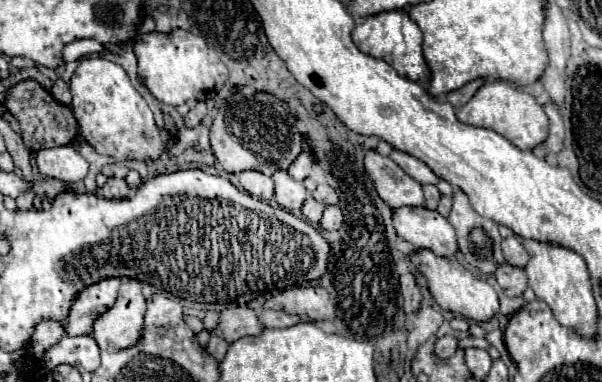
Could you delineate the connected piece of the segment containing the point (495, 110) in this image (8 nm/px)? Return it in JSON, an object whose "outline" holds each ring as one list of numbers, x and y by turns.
{"outline":[[542,75,538,81,524,85,524,87,518,87,510,81,495,80,485,82,476,91,476,95,464,107,460,107,456,111,456,117,462,123,492,129,492,131,500,133,512,145,516,145,520,151,532,151,536,145,540,145,544,141,544,137,548,137,548,117,544,113,544,105,550,101,552,101,552,97,548,95,548,91,544,87]]}

